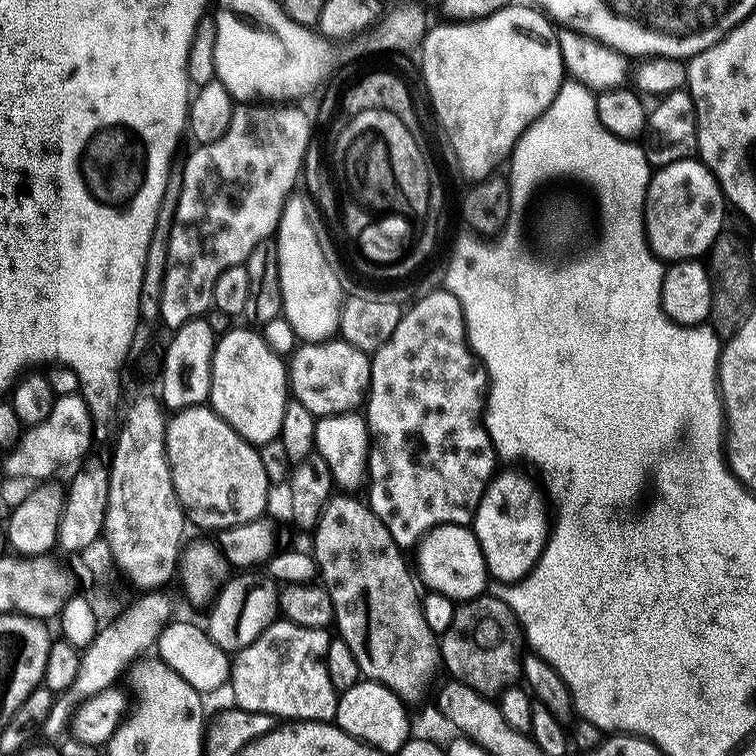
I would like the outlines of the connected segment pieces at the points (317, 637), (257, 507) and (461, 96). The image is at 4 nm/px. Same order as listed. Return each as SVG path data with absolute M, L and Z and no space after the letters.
M280 618L271 624L250 646L235 653L230 664L230 683L234 688L235 707L244 712L261 712L284 722L297 720L322 720L332 722L336 719L338 693L326 674L324 655L328 649L329 633L323 628L307 628Z
M211 407L182 408L167 417L166 458L189 525L225 530L265 515L270 485L257 445L243 440Z
M516 2L481 20L443 23L433 23L418 48L424 84L461 174L469 182L487 180L503 160L505 163L511 157L521 134L554 102L566 78L558 32L539 8Z

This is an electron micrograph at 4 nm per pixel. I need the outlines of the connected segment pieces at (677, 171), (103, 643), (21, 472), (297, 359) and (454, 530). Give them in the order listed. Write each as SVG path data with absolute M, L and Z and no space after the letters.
M699 158L679 160L665 168L655 169L644 199L644 232L648 236L652 252L661 262L695 260L703 257L711 250L712 243L725 231L724 208L726 209L724 192L714 174Z
M128 612L128 616L124 616L124 620L109 619L109 624L105 628L103 625L97 631L92 645L81 651L78 678L74 678L71 686L53 699L52 709L42 729L43 735L45 737L47 735L56 736L63 728L65 731L77 704L86 697L92 696L93 692L113 687L117 683L116 678L123 675L130 662L135 661L141 654L147 653L144 651L147 648L149 651L155 645L163 628L164 625L160 622L160 616L156 616L156 612L144 612L144 616L140 616L140 612Z
M83 395L57 396L50 414L42 422L31 425L21 435L19 443L7 453L8 472L12 476L25 476L31 482L44 482L63 464L75 465L93 451L92 428L94 421Z
M333 338L319 344L301 343L290 357L290 392L314 417L356 412L365 403L372 362L369 353Z
M439 524L420 540L414 555L414 568L418 573L419 583L427 591L449 596L453 602L463 602L485 595L487 588L484 587L490 584L488 567L482 554L482 546L471 527L463 524Z

